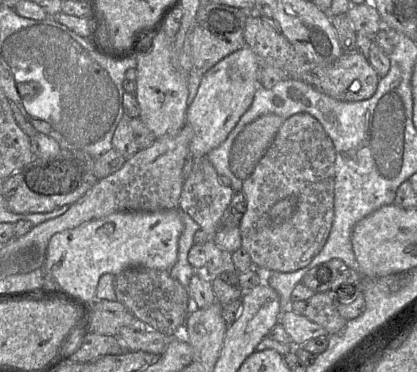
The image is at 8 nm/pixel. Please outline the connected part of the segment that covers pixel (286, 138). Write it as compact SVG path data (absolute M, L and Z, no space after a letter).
M308 113L294 114L280 126L264 156L243 181L246 211L239 229L242 248L256 268L294 272L307 266L325 245L334 218L335 148L321 123Z

